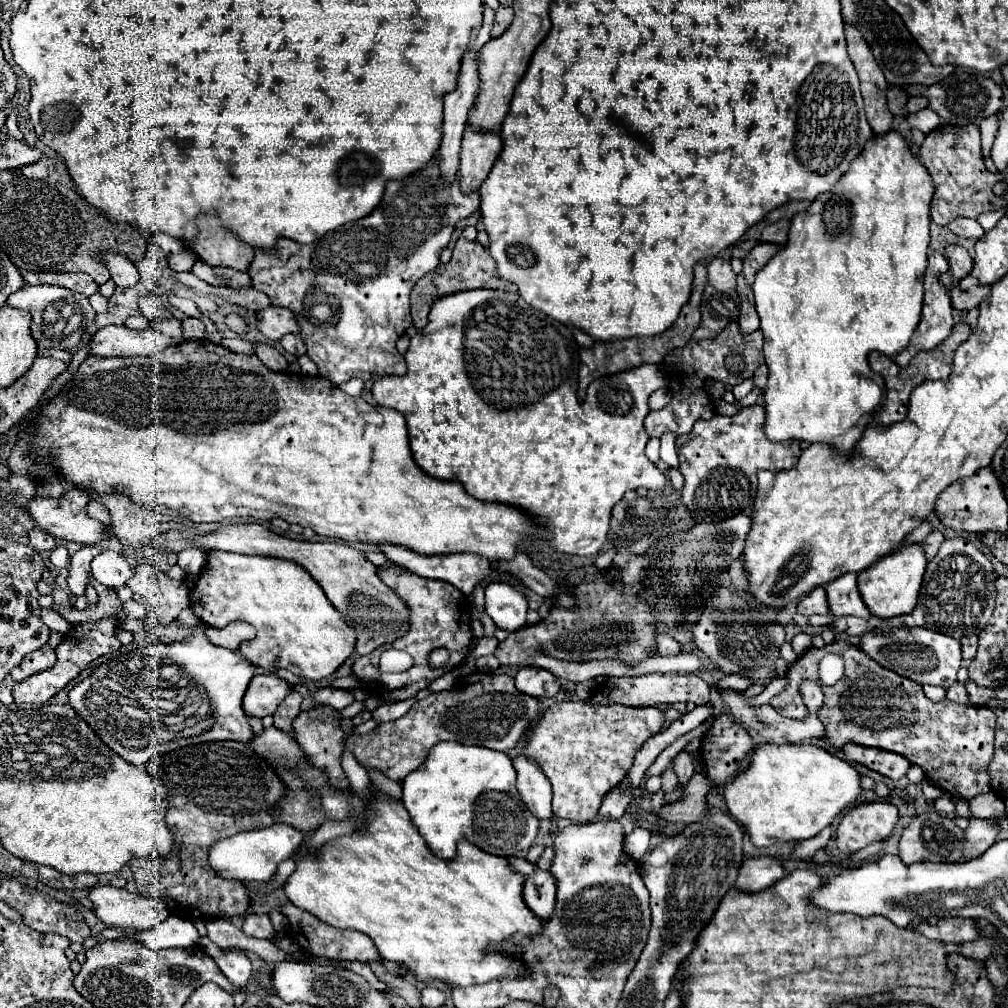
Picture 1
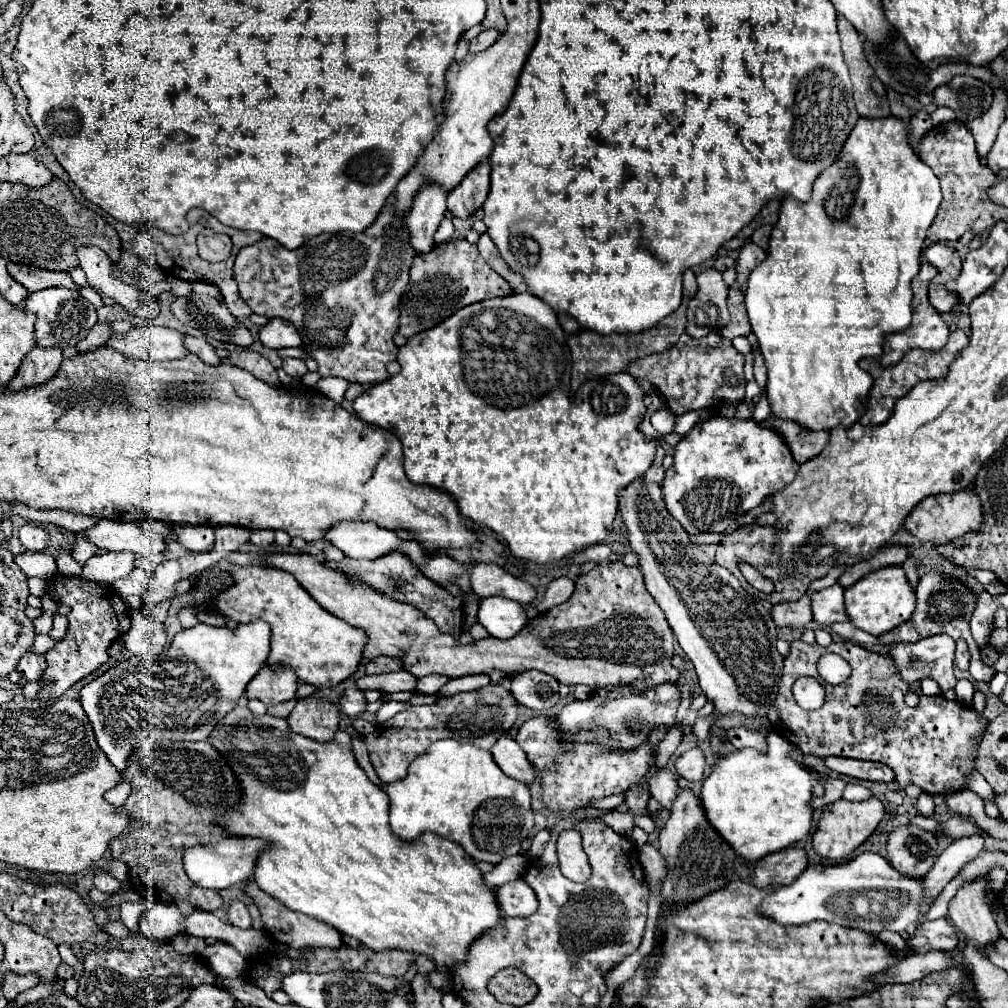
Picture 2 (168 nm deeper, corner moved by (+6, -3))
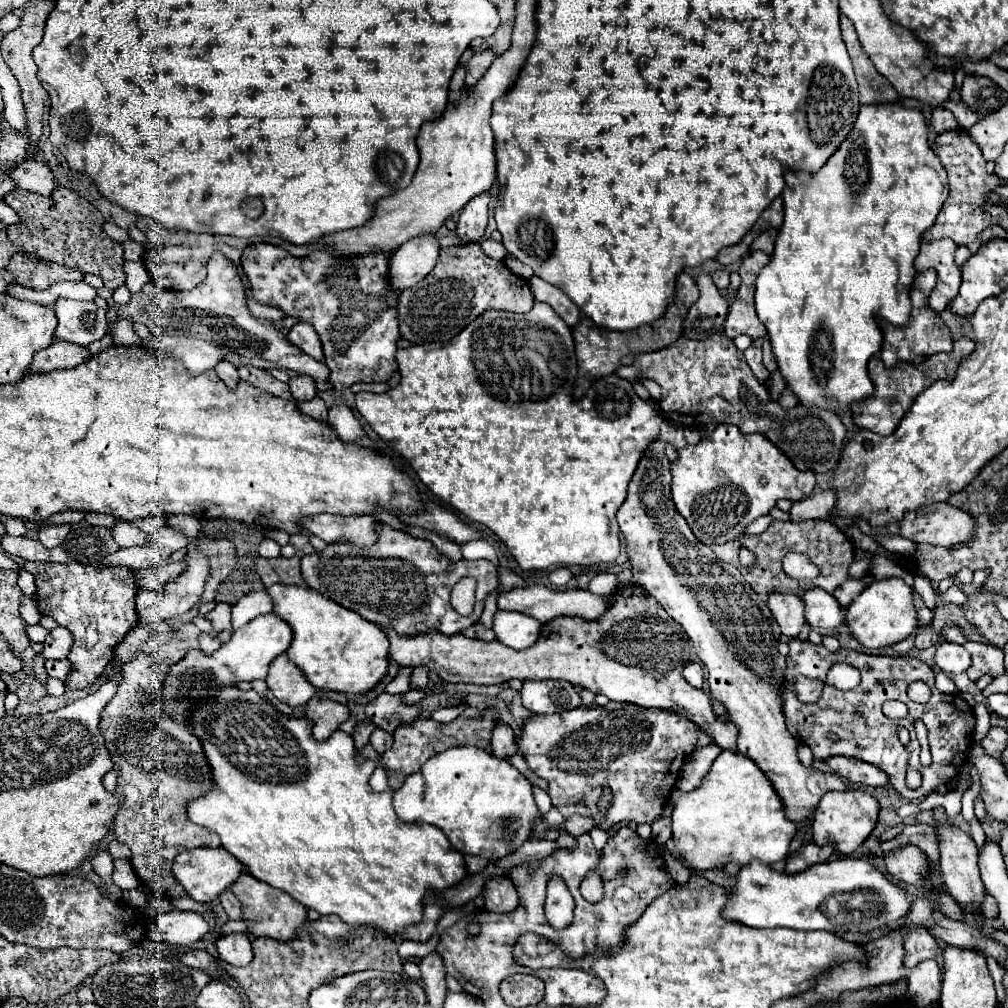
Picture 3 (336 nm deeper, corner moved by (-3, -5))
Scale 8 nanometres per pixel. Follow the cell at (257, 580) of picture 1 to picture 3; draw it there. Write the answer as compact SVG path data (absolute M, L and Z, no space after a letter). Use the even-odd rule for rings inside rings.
M272 584L266 592L274 604L272 612L294 632L286 654L312 686L344 694L362 694L374 688L388 672L388 638L376 624L322 596L314 588Z

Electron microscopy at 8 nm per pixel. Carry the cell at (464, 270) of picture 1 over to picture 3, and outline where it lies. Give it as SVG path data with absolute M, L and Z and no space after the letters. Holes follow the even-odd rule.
M478 242L450 246L442 250L438 264L422 282L418 282L412 288L406 288L400 294L400 336L410 340L412 344L448 342L484 310L494 308L524 314L530 312L532 304L534 298L528 282L512 274L502 262L488 258Z

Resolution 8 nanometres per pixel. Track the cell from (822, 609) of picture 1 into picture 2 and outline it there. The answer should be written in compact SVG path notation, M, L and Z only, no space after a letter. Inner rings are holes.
M811 590L801 596L797 602L779 602L771 608L771 616L773 622L783 628L783 626L791 626L791 628L801 628L807 626L813 618L811 618Z

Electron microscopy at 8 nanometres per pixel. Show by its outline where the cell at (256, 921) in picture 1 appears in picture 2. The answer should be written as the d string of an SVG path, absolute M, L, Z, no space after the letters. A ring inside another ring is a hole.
M235 900L227 906L227 916L229 916L229 922L237 928L251 928L251 918L249 918L249 912L245 908L243 902Z

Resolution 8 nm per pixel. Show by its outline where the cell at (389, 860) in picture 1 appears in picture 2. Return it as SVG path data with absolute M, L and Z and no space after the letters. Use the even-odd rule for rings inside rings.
M235 706L235 710L217 722L207 742L229 760L243 794L241 806L229 810L217 822L225 826L229 836L267 840L253 878L263 892L291 910L335 926L341 934L377 952L399 948L431 956L441 972L449 972L455 962L463 962L471 942L503 920L495 890L483 884L483 874L461 846L447 838L437 838L437 834L421 834L417 842L401 842L391 832L387 820L389 798L359 768L351 746L303 738L289 730L287 718L257 716L241 706Z

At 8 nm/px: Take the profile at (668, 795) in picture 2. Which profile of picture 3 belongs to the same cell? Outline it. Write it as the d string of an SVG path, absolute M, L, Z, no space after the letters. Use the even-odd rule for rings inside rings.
M722 750L722 754L714 760L710 774L704 778L700 788L692 792L682 792L674 788L670 792L670 804L674 808L672 838L680 854L680 860L686 862L690 870L698 870L698 872L722 868L728 862L750 864L752 860L760 860L764 864L772 864L784 860L790 850L790 842L798 830L798 824L786 816L784 802L774 790L768 776L758 768L758 764L754 764L754 760L732 750Z

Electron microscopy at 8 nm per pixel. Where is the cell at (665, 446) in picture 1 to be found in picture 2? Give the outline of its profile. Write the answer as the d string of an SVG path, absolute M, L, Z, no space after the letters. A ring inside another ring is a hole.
M661 408L661 410L655 410L651 414L651 424L659 434L671 434L673 432L673 424L675 424L675 416L669 410Z

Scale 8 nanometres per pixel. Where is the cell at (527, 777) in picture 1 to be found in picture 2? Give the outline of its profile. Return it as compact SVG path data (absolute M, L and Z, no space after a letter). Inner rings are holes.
M501 736L495 744L493 744L493 760L495 764L505 772L509 774L511 778L517 778L525 784L529 784L533 780L533 766L531 762L527 760L525 752L521 750L521 746L509 738L509 736Z

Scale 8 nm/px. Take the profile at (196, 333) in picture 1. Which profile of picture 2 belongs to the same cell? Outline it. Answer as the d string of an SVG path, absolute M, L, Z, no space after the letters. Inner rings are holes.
M185 336L185 346L191 354L195 354L197 358L201 358L203 362L211 364L211 366L219 366L221 364L221 358L217 356L215 348L203 340L203 338L191 338L191 336Z

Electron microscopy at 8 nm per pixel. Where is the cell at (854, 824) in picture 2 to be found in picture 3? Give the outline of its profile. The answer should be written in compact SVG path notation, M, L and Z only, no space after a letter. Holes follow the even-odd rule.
M860 790L848 792L828 792L822 796L820 804L816 806L816 818L812 824L812 838L818 846L832 846L834 852L842 856L850 856L874 830L878 822L880 802Z

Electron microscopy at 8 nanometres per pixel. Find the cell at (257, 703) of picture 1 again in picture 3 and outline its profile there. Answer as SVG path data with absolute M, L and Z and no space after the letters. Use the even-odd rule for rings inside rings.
M280 654L270 664L266 684L280 702L292 708L304 706L316 692L316 688L308 680L304 680L302 672L288 660L286 654Z

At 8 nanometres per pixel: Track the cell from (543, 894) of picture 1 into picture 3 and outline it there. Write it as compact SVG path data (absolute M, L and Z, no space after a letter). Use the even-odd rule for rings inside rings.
M496 876L484 886L484 904L490 912L508 914L520 906L520 894L508 876Z

